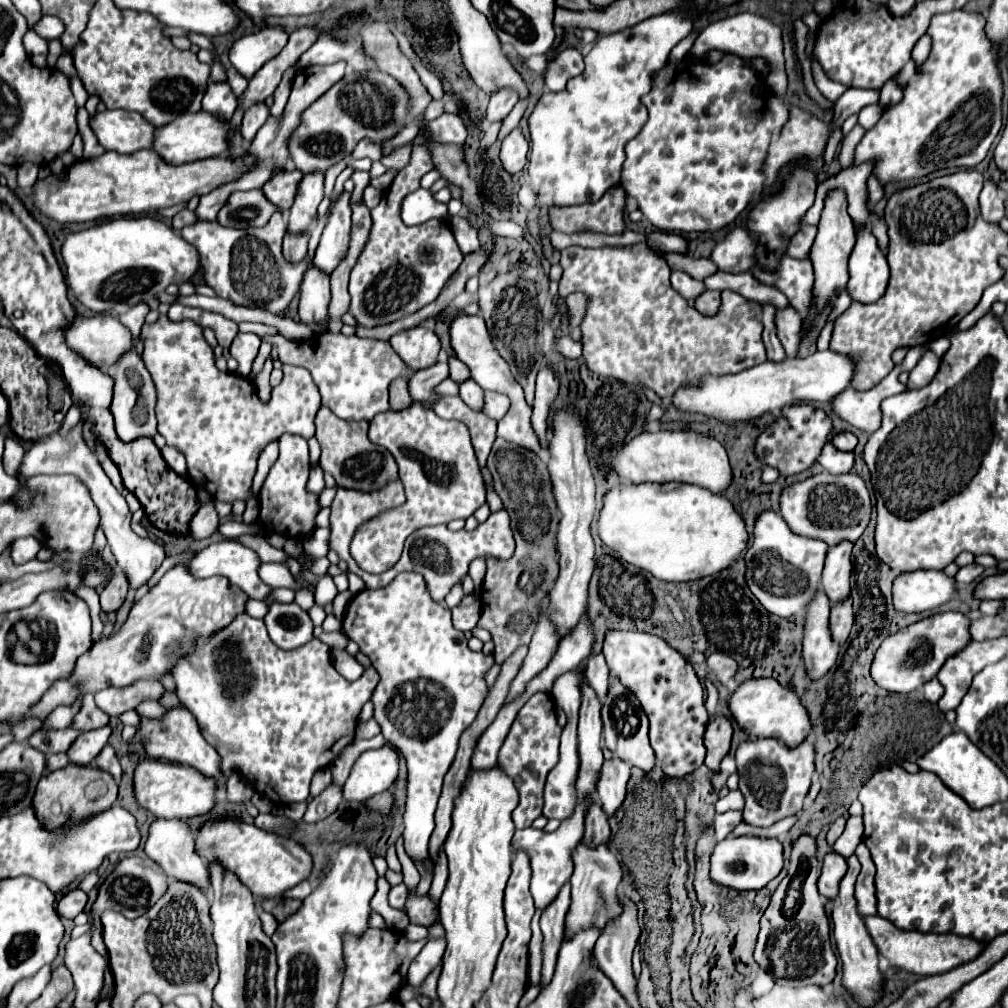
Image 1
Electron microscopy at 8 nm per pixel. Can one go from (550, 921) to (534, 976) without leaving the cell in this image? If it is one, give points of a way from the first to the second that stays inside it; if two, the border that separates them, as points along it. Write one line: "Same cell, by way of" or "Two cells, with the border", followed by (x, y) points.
Two cells, with the border (540, 984), (543, 969), (544, 942), (543, 932), (541, 932), (540, 920), (543, 911)

